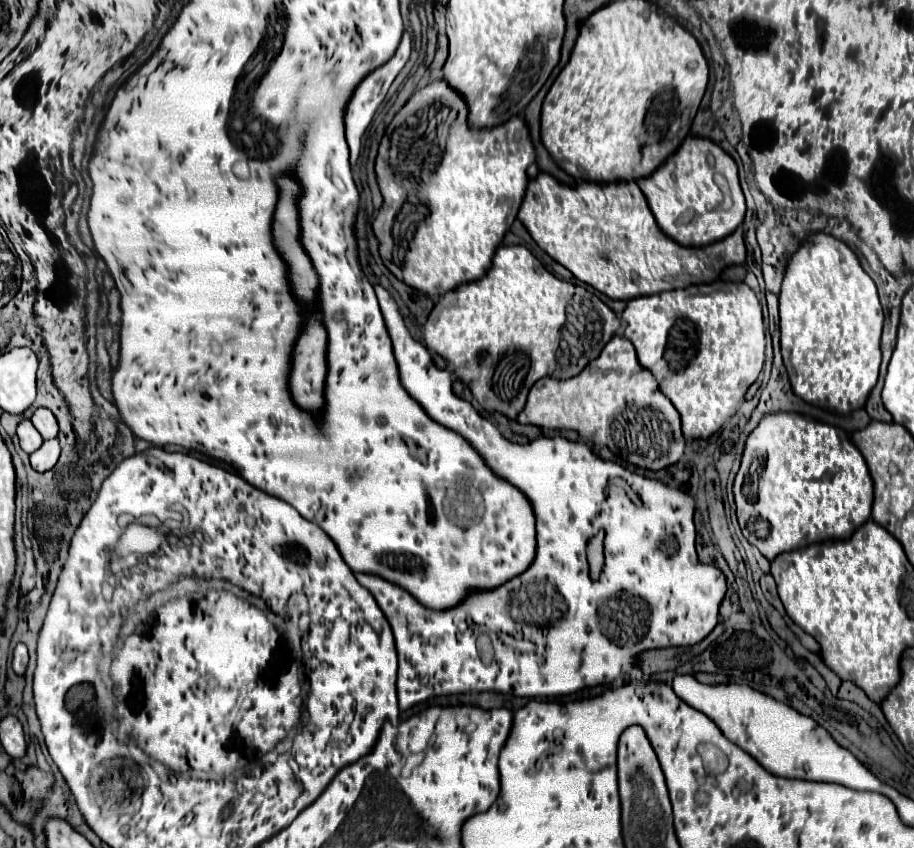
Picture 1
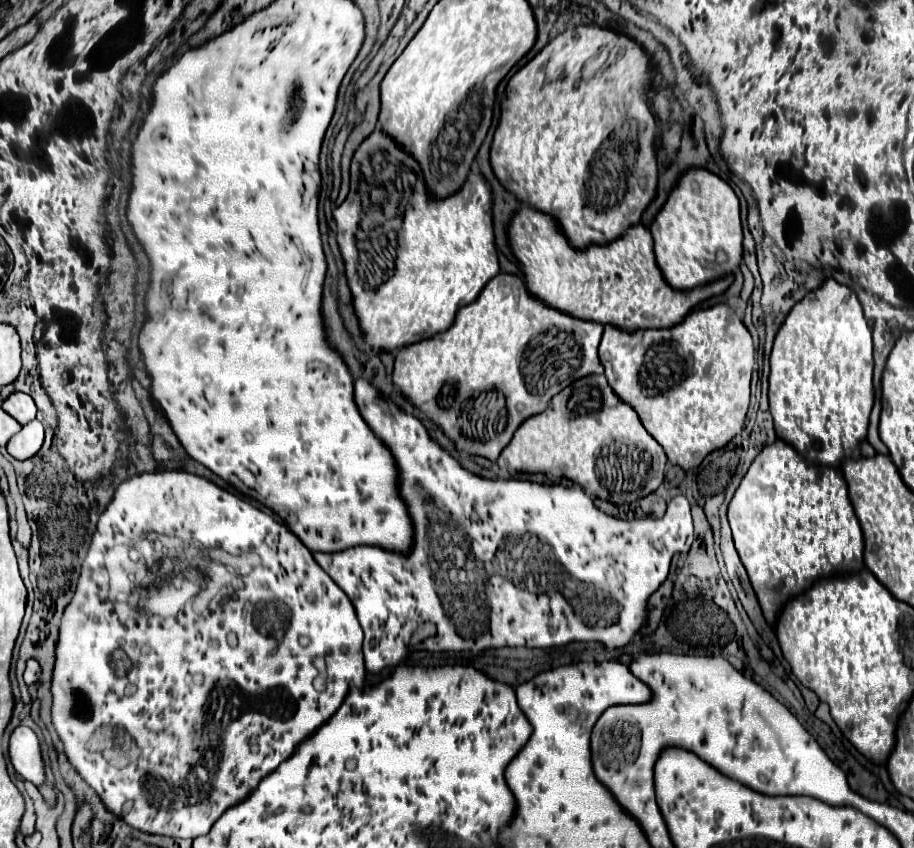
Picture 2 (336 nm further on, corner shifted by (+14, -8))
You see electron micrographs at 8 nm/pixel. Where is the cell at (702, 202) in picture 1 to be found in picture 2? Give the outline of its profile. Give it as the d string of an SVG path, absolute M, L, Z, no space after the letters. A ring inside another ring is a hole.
M687 170L651 224L655 260L663 278L677 290L691 290L733 274L743 262L739 198L709 170ZM697 196L697 202L695 202Z

